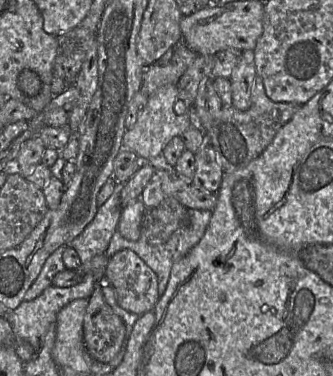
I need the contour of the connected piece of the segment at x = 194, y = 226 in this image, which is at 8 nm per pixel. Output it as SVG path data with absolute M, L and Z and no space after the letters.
M188 209L187 222L178 228L165 243L160 245L152 245L144 238L139 238L137 241L129 241L116 230L105 253L108 257L111 257L123 249L134 251L156 273L158 278L158 294L160 297L167 287L173 263L187 255L201 240L209 224L211 215L212 212L208 210Z

